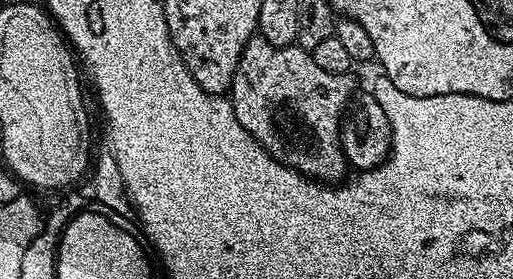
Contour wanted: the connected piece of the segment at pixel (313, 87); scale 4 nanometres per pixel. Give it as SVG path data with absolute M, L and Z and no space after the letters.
M260 34L249 40L249 45L239 58L239 66L233 75L231 99L239 126L259 142L279 163L293 168L311 180L341 182L346 179L347 161L341 148L341 125L350 100L355 95L352 75L331 74L315 63L312 51L297 44L271 46Z

